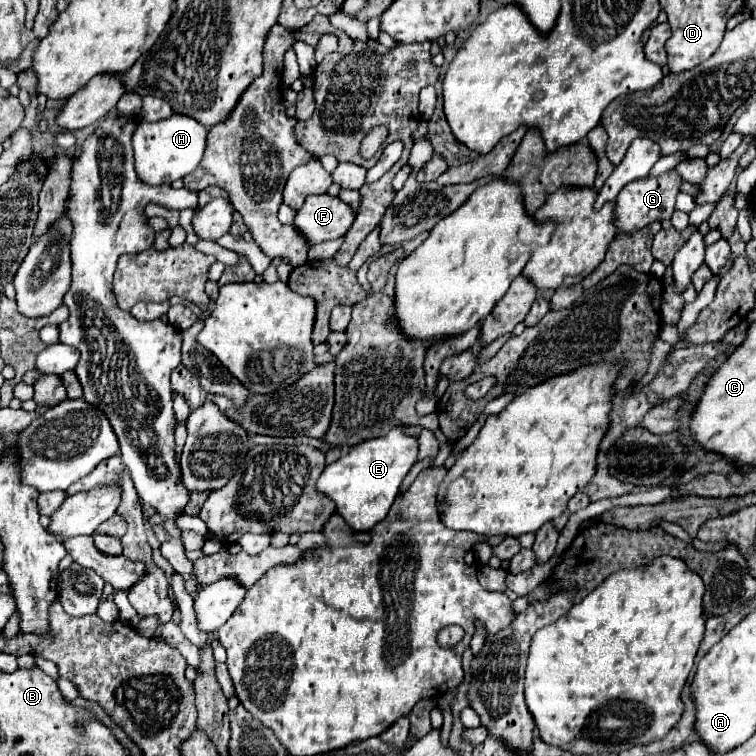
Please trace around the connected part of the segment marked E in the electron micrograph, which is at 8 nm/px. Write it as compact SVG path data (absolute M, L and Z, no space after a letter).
M398 424L386 436L364 440L352 446L342 458L326 466L318 478L318 490L336 502L338 514L356 532L366 532L386 518L400 484L418 460L418 438L406 434L406 424Z

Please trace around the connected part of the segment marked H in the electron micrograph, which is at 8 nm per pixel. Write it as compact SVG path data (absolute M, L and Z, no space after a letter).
M176 112L158 122L140 122L132 136L136 172L140 180L144 180L146 184L158 186L164 182L174 182L194 172L194 168L202 162L202 156L206 150L206 136L208 136L208 130L198 120Z

